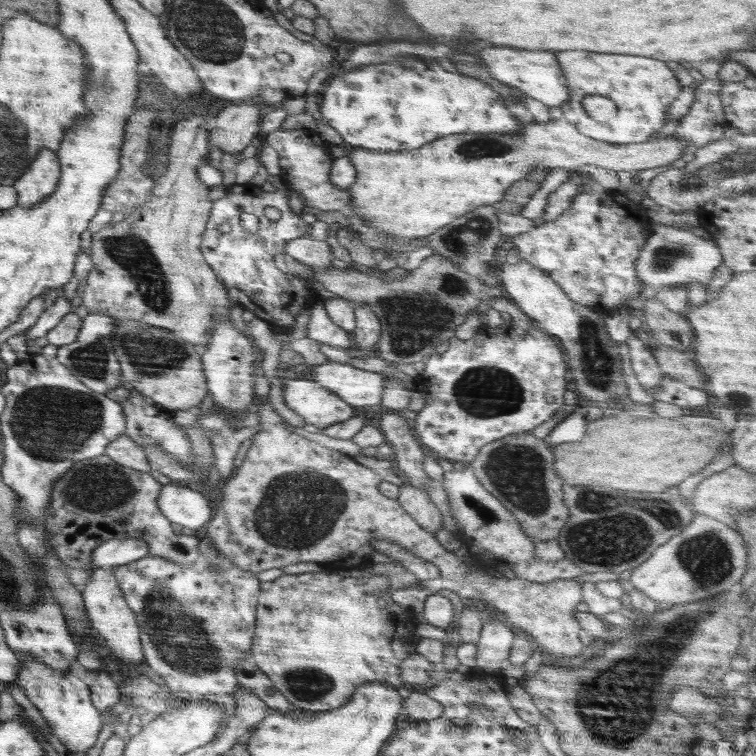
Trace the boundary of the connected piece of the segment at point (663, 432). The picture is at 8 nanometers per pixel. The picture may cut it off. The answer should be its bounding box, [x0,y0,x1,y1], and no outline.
[551,414,730,493]

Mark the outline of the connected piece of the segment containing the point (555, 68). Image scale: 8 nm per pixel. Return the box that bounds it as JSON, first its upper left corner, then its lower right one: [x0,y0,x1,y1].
[476,48,570,106]

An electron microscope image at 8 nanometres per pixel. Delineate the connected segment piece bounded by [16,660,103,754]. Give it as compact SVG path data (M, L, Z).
M34 660L20 662L18 666L16 683L28 700L40 710L40 714L47 720L54 736L58 737L67 753L86 753L93 748L103 725L100 719L101 712L91 700L89 686L70 672L66 675L54 675L53 671Z

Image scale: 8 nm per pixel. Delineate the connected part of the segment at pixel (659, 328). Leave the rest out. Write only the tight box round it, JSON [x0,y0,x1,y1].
[643,299,696,354]

